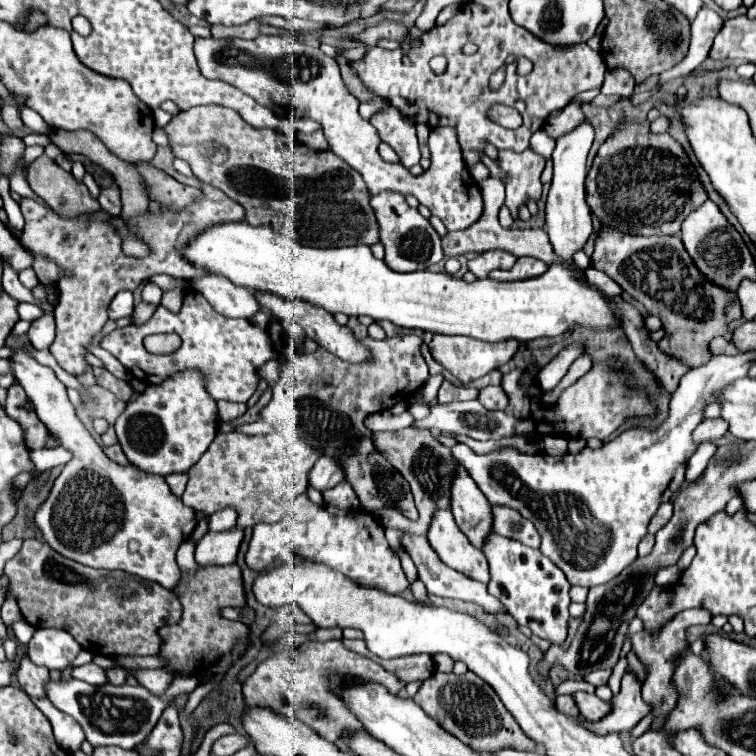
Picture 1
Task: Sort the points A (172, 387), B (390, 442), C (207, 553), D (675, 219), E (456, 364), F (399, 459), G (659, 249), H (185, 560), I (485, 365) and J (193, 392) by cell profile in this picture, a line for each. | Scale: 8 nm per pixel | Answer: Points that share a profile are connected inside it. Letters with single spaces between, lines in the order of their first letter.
A J
B F
C
D
E I
G
H

